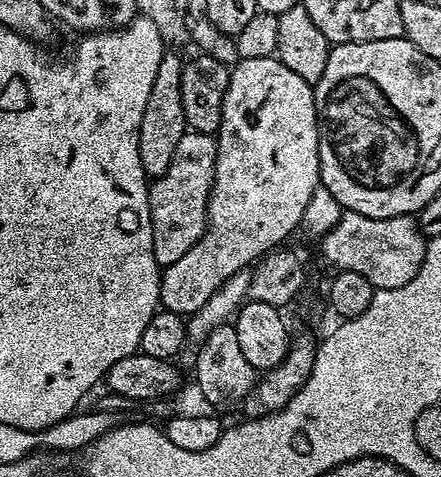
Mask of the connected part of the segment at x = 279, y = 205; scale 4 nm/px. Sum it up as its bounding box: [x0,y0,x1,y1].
[159,56,320,318]

